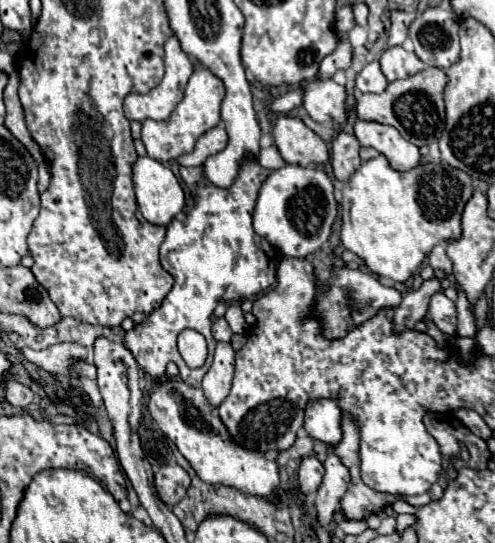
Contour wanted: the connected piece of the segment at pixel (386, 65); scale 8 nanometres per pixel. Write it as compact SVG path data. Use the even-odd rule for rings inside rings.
M403 47L387 49L381 55L379 63L381 63L381 71L387 77L387 81L405 79L407 75L415 75L425 67L425 63L421 63L421 59L415 53L409 53Z

